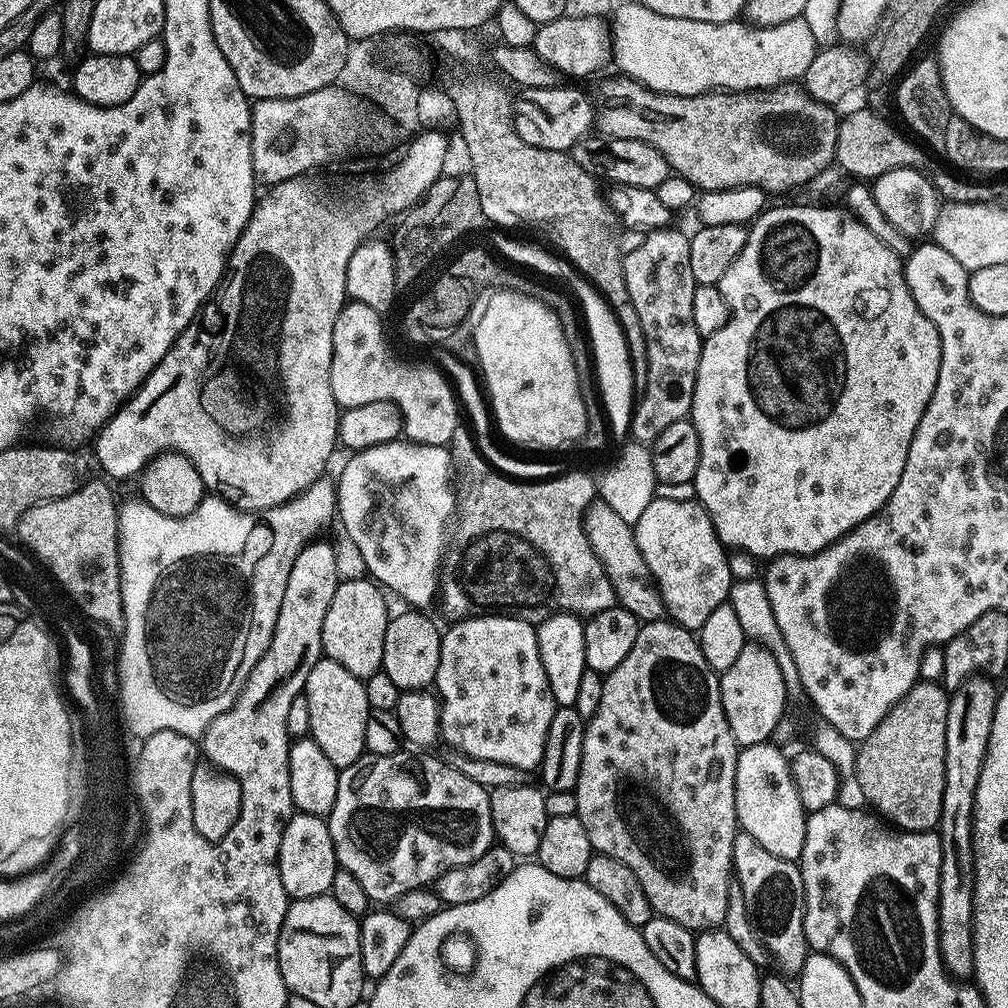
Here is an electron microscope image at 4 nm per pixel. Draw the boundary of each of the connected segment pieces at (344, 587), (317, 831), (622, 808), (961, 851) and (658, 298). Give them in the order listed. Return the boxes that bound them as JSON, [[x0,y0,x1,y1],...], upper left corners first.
[[320,579,390,681],[278,812,338,900],[575,619,738,934],[938,675,998,981],[622,226,702,445]]

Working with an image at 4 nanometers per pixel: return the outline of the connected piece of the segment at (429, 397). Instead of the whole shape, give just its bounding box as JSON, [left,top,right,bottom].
[330,300,458,446]

